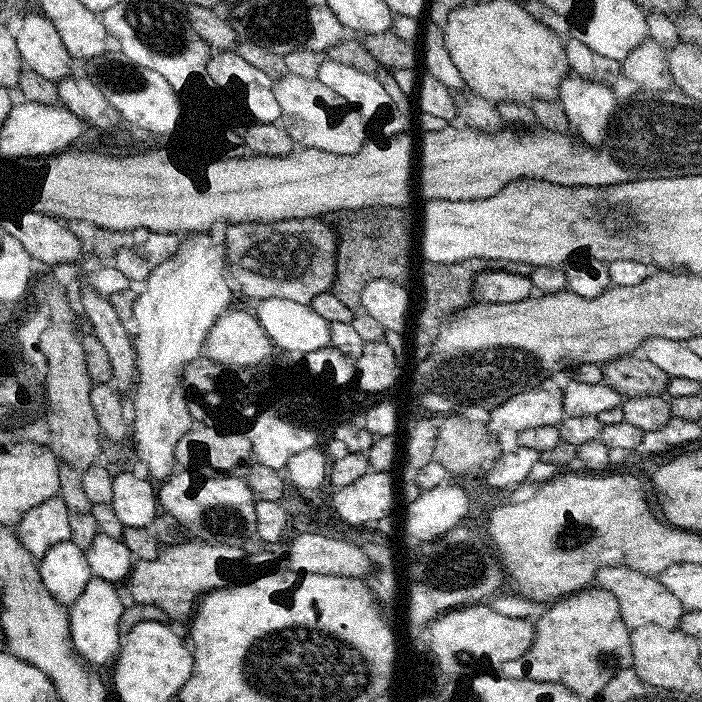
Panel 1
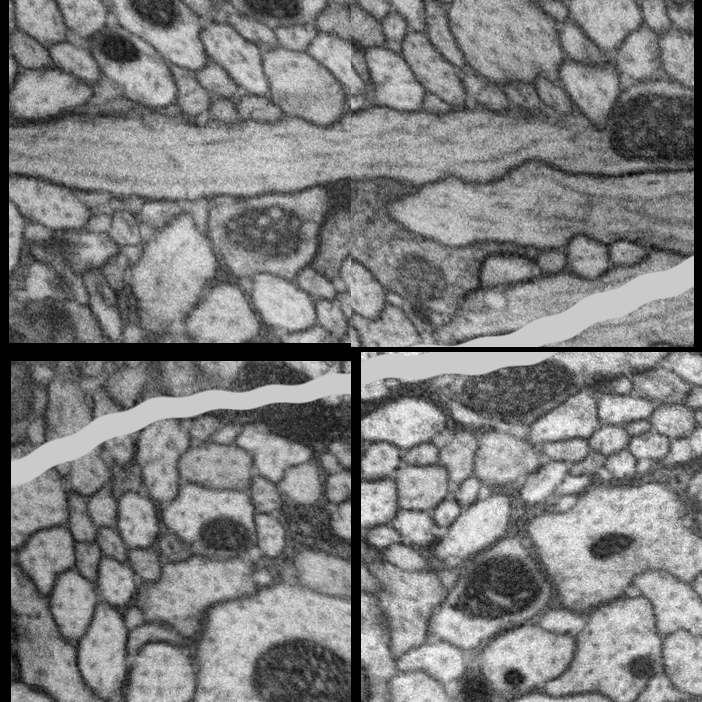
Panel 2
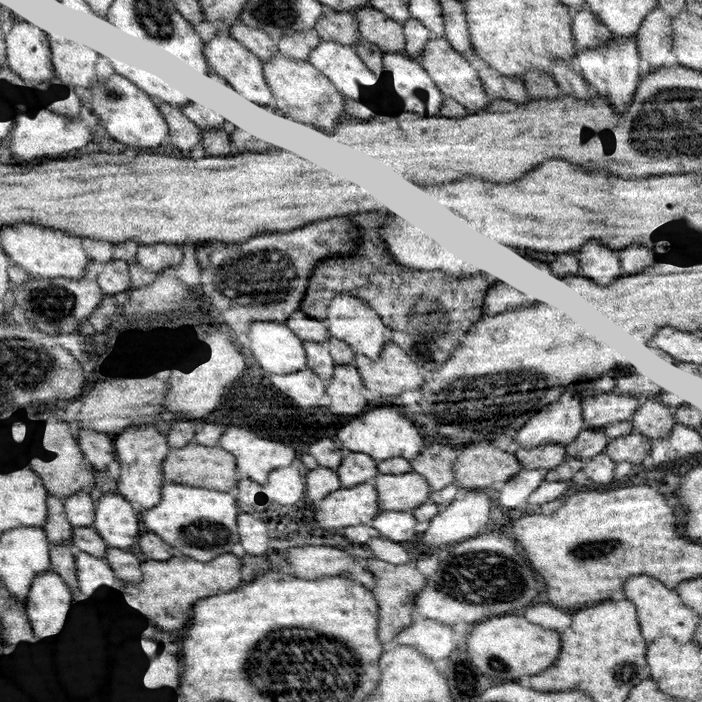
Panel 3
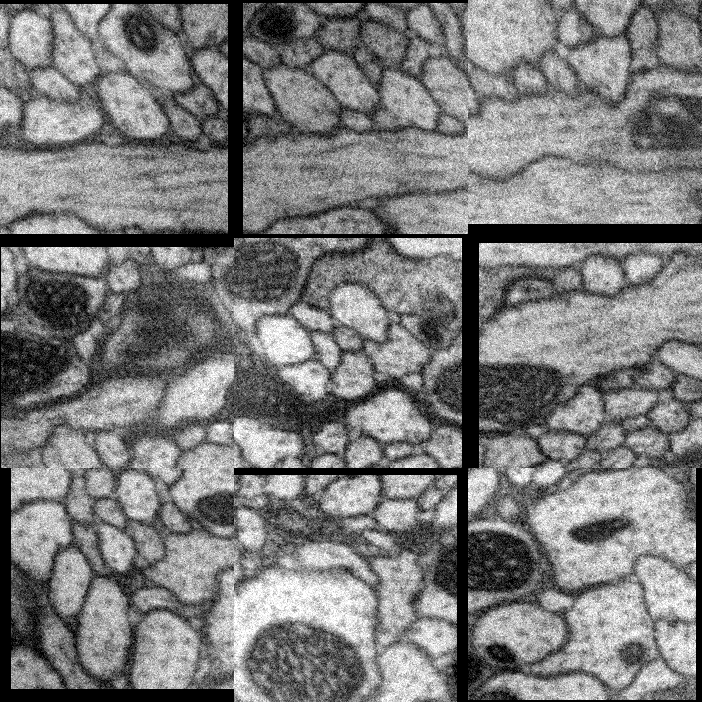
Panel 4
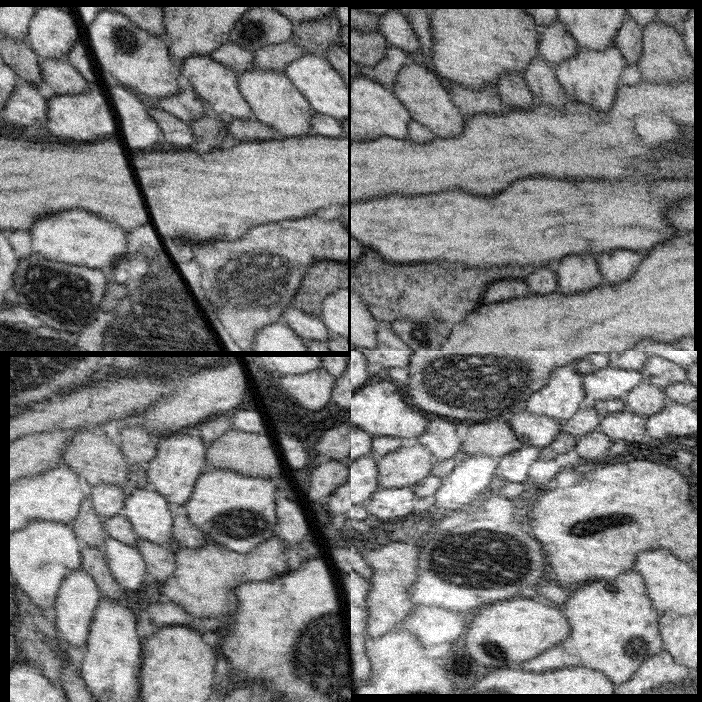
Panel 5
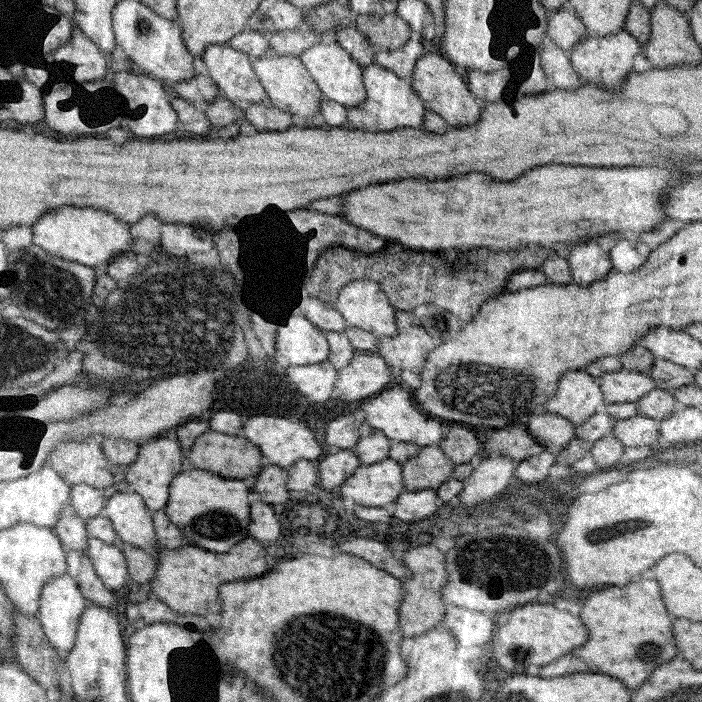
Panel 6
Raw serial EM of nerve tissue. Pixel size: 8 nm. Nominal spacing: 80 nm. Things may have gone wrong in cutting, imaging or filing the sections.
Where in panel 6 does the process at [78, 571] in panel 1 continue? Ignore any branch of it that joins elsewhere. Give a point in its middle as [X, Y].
[62, 604]

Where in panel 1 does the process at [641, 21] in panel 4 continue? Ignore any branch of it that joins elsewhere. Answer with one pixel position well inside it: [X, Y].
[648, 65]

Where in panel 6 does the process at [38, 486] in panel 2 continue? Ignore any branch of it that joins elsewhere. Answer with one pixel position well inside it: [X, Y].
[40, 499]

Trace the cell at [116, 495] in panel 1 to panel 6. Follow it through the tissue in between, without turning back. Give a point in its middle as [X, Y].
[128, 512]

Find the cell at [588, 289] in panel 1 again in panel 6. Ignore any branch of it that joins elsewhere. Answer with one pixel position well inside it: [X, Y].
[590, 264]

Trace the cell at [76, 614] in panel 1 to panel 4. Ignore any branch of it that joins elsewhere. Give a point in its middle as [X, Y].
[105, 639]

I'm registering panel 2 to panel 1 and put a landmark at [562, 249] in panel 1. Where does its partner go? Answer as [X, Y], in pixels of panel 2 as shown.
[566, 234]

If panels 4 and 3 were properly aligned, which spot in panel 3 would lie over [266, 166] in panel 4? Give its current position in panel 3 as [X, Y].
[250, 176]

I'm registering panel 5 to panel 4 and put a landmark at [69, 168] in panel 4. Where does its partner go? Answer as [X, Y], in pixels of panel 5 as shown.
[85, 167]

